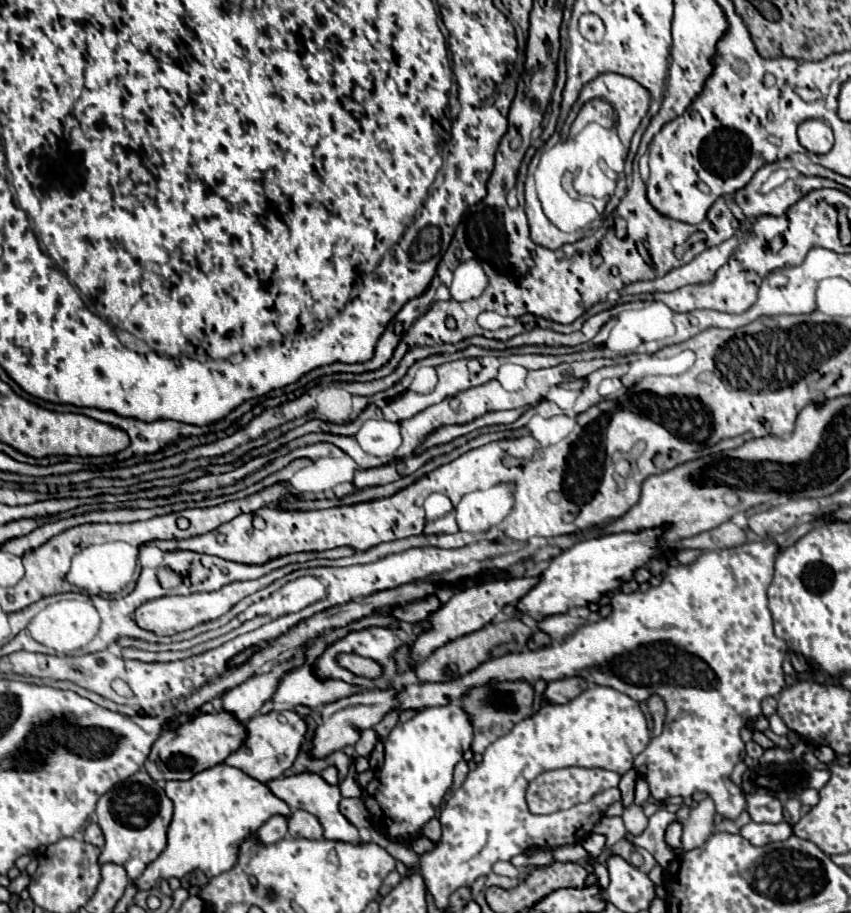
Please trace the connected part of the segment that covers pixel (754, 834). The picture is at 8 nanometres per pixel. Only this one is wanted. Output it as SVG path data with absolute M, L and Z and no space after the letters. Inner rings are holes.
M748 822L746 826L740 828L740 836L744 836L754 846L764 846L764 844L770 844L770 842L786 840L790 834L792 834L792 826L786 824L786 822L780 822L780 824Z

